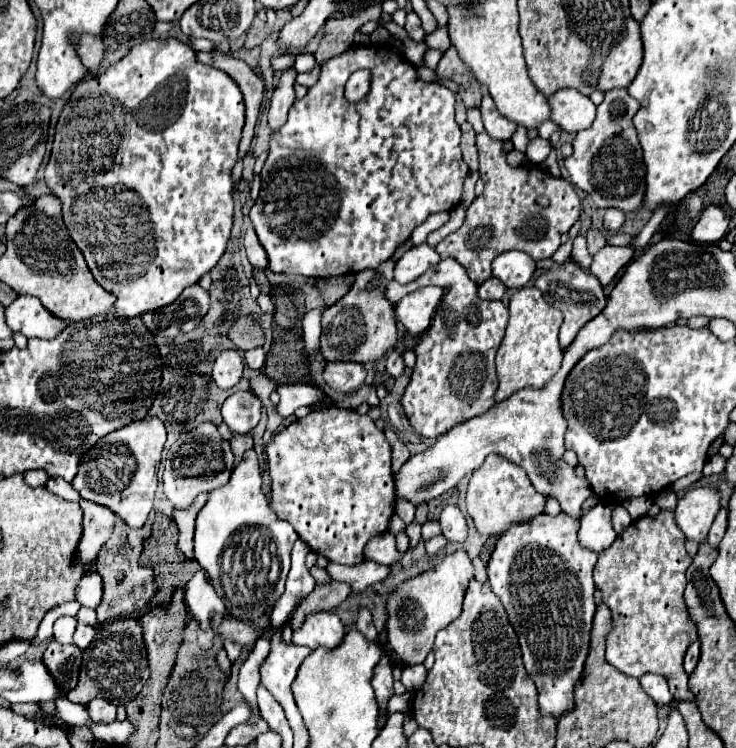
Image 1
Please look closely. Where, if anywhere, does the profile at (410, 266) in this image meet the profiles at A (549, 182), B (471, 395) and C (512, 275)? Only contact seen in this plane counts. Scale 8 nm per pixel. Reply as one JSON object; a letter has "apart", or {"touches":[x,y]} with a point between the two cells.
{"A":{"touches":[437,252]},"B":{"touches":[427,269]},"C":"apart"}

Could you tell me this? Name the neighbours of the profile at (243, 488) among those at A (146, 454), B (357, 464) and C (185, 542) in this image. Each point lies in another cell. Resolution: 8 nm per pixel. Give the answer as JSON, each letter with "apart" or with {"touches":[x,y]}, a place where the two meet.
{"A":"apart","B":{"touches":[283,519]},"C":{"touches":[195,525]}}

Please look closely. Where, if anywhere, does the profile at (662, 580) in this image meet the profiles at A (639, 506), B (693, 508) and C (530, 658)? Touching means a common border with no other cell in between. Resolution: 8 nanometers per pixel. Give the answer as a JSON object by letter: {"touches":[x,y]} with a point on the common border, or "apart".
{"A":{"touches":[639,517]},"B":{"touches":[678,526]},"C":{"touches":[593,571]}}

